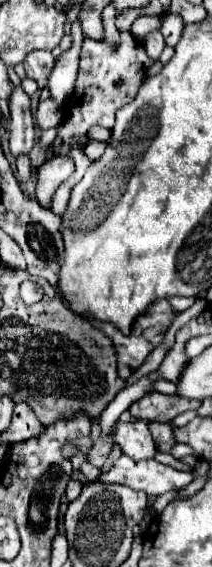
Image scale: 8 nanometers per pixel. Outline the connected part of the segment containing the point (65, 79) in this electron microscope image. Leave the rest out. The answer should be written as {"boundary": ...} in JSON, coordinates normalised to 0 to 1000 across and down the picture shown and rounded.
{"boundary":[[[368,34],[344,37],[335,65],[344,65],[335,86],[316,86],[307,93],[288,93],[259,104],[259,122],[241,125],[241,136],[222,143],[222,157],[241,160],[241,171],[259,175],[269,185],[297,185],[335,171],[354,136],[363,136],[373,90],[382,90],[382,76],[392,76],[396,69],[382,41]]]}

